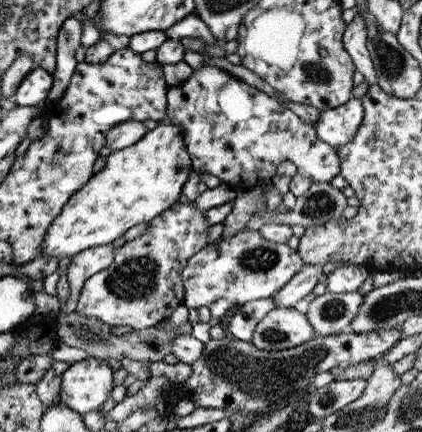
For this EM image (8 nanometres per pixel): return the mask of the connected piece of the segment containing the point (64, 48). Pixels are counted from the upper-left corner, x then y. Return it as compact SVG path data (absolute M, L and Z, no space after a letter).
M68 17L60 23L56 32L55 69L51 74L52 86L46 95L46 100L55 101L66 88L69 78L76 68L74 51L79 46L82 25L73 17Z

